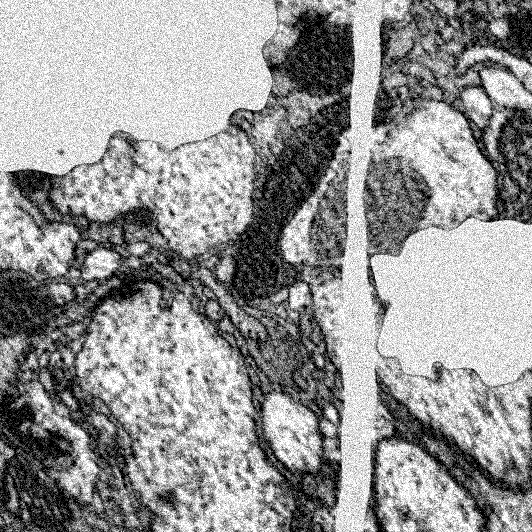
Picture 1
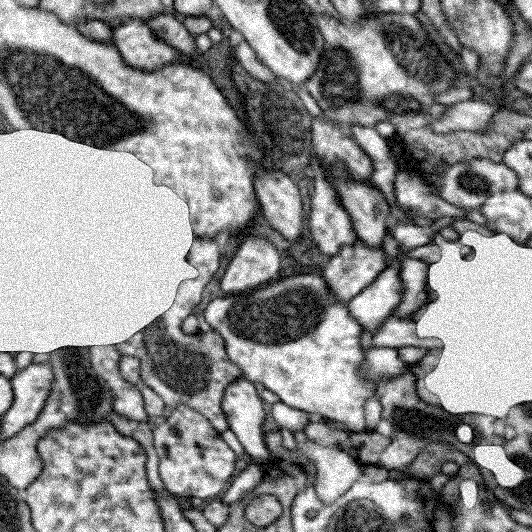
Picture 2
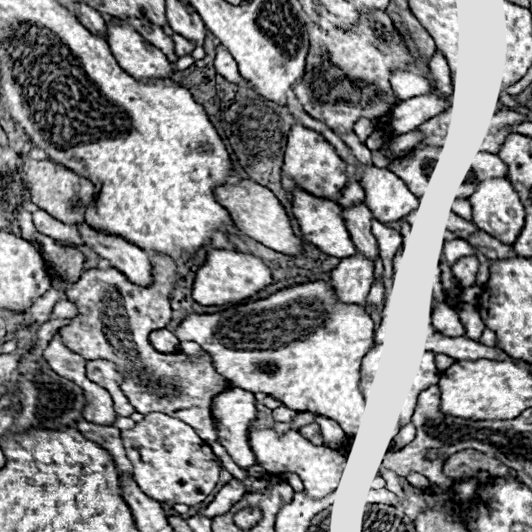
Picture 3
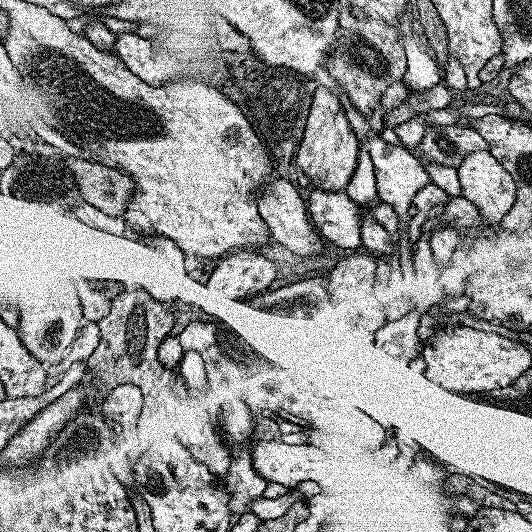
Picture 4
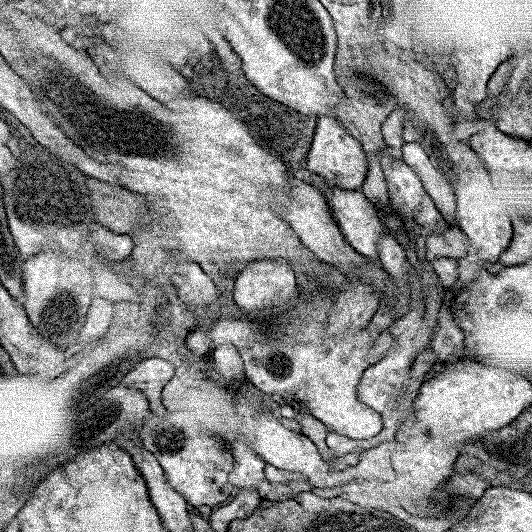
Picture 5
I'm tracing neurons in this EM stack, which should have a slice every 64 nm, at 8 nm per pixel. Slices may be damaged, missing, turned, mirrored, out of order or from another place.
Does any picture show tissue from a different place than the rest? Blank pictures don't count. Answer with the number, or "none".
1

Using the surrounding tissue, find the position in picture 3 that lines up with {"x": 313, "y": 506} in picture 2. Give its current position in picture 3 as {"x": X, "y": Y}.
{"x": 296, "y": 510}

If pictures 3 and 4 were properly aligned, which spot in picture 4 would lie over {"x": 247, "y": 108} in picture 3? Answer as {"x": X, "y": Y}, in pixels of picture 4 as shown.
{"x": 266, "y": 80}

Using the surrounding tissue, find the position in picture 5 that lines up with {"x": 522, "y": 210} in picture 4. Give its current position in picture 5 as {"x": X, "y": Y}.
{"x": 518, "y": 247}

